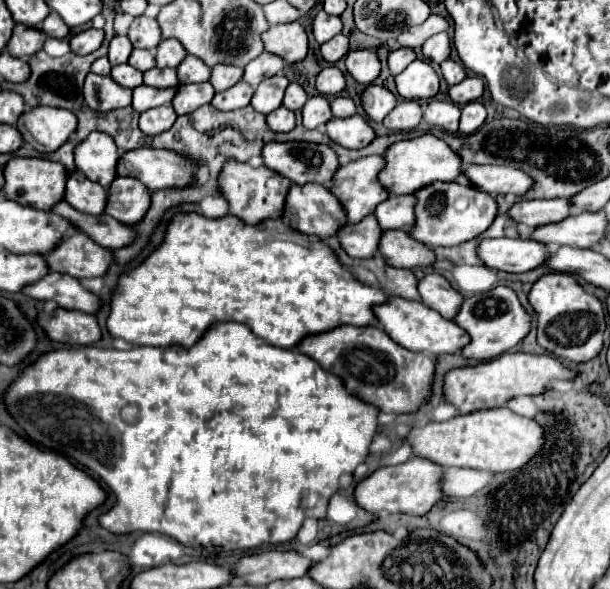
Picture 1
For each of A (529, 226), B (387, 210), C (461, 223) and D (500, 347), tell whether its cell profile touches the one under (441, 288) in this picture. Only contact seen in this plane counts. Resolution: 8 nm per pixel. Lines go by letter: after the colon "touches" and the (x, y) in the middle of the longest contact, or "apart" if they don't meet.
A: apart
B: apart
C: apart
D: touches (458, 308)

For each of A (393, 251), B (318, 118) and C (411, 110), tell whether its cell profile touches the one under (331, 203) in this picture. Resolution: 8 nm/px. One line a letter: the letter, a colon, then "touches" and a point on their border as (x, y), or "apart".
A: apart
B: apart
C: apart

